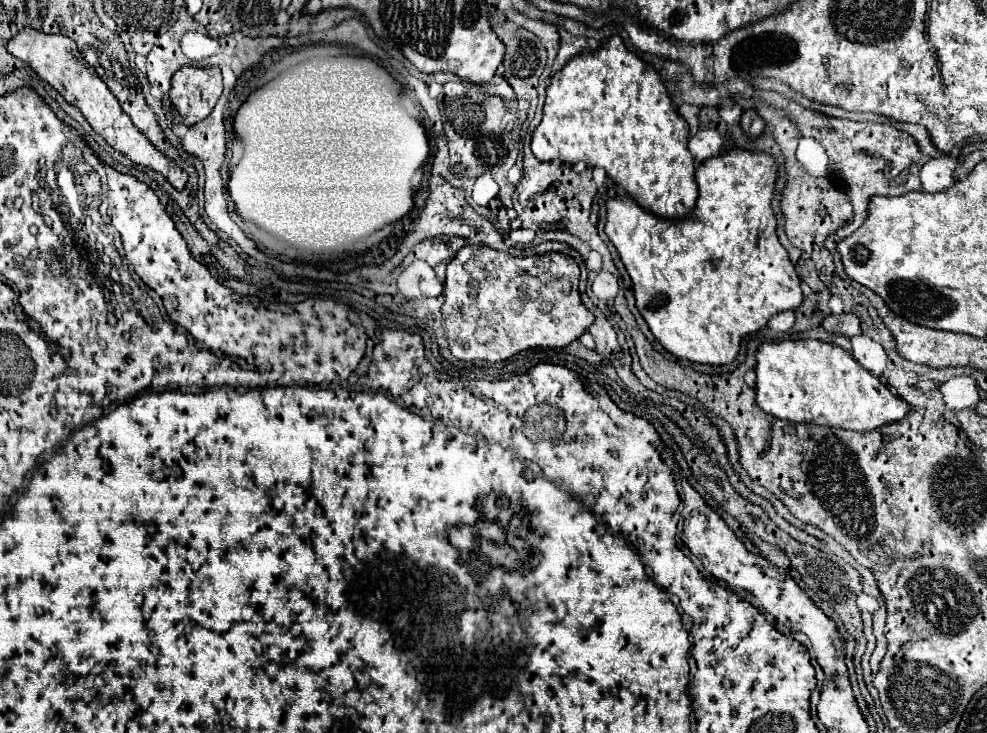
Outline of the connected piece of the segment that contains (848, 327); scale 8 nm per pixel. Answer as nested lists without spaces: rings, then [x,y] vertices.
[[[840,314],[840,316],[826,316],[824,322],[822,322],[824,330],[830,332],[830,334],[842,334],[846,338],[852,338],[852,336],[858,336],[862,334],[862,328],[860,328],[860,320],[854,316],[854,314]]]

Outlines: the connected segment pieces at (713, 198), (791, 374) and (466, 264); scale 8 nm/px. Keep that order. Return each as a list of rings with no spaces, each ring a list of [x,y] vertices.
[[[730,150],[698,166],[696,184],[700,196],[688,220],[660,220],[642,210],[632,198],[614,198],[606,204],[608,222],[604,230],[632,278],[636,306],[654,338],[676,358],[726,366],[738,356],[744,336],[762,330],[774,314],[796,310],[802,304],[800,280],[776,236],[776,218],[770,206],[774,182],[776,164],[772,156]]]
[[[786,340],[762,344],[756,354],[756,402],[784,422],[840,426],[852,432],[872,432],[908,416],[908,404],[894,396],[876,376],[864,370],[850,352],[818,340]]]
[[[466,246],[458,250],[454,260],[448,262],[442,306],[442,326],[446,330],[450,352],[458,360],[500,362],[530,348],[568,346],[570,342],[580,338],[594,322],[594,314],[580,300],[578,282],[578,264],[570,256],[558,252],[550,252],[544,256],[512,258],[504,252],[484,246]]]

